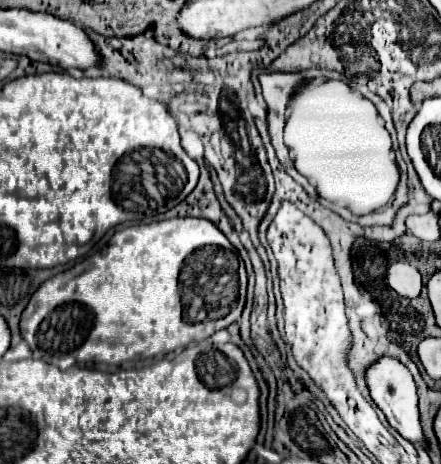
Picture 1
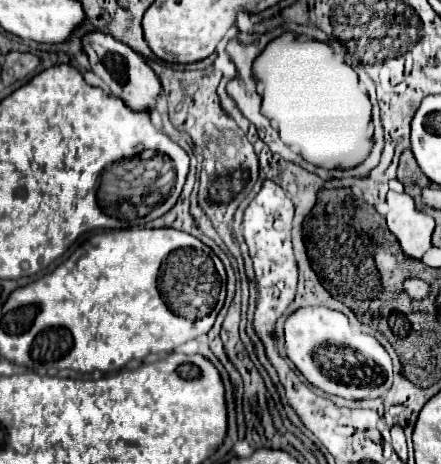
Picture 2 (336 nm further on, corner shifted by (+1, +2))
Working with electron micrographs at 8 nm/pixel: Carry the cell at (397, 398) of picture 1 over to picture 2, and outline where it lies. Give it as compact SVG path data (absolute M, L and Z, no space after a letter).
M326 306L300 308L288 316L286 324L286 356L304 374L304 378L324 390L348 400L378 398L392 386L392 360L384 346L370 334L352 330L342 312Z

